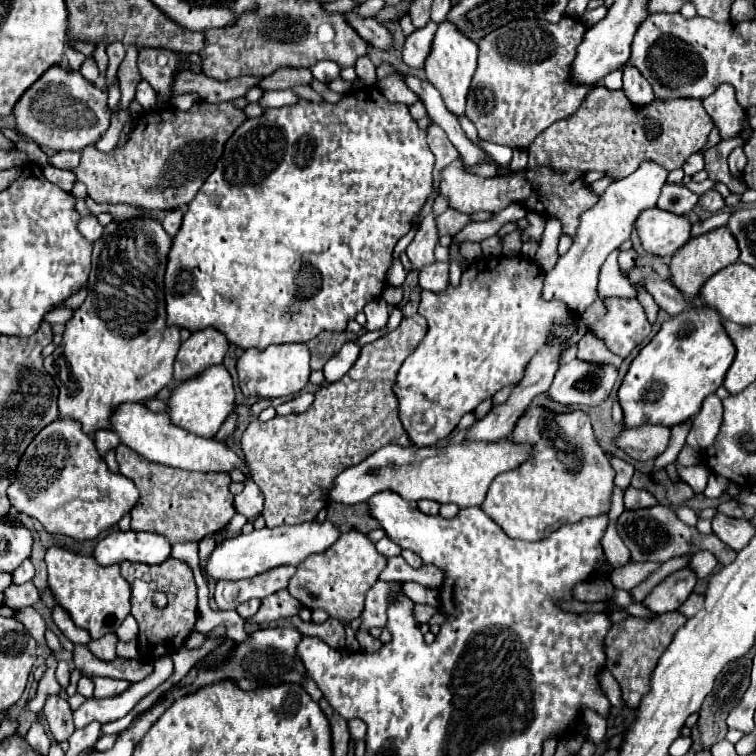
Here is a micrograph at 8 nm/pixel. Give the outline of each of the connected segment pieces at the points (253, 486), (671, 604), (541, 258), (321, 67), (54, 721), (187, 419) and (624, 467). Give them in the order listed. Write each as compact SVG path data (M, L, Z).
M247 477L245 479L245 489L239 493L239 495L235 495L235 511L237 513L241 513L241 515L245 515L249 521L253 521L255 517L259 517L261 515L261 511L263 511L263 495L261 495L261 489L257 487L257 483L251 479L251 477Z
M679 569L671 573L665 581L661 581L647 597L645 605L655 613L669 613L675 611L695 589L697 577L693 575L693 569Z
M547 215L547 225L545 225L545 231L543 231L537 255L535 255L535 261L545 271L553 269L557 259L559 259L559 253L557 253L559 235L561 235L561 221L557 217L553 217L553 215Z
M319 61L319 63L315 63L311 67L311 73L313 73L313 77L317 81L333 81L333 79L339 77L341 67L337 63L333 63L333 61Z
M49 695L47 697L43 713L45 713L47 721L49 721L49 729L51 729L53 737L59 743L71 737L71 733L75 731L73 719L71 719L71 709L59 695Z
M223 365L205 369L201 375L197 375L197 379L177 383L167 399L167 413L171 417L171 423L199 437L213 437L233 409L235 409L233 379Z
M611 457L611 467L615 469L615 485L621 487L621 489L627 489L629 487L629 481L633 477L633 465L619 459L619 457Z

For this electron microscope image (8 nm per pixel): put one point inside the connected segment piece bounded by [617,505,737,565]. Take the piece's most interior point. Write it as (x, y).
(655, 533)

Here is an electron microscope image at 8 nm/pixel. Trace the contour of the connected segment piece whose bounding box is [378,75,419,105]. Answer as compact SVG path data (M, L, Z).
M392 75L391 77L386 77L383 81L380 81L378 87L389 101L405 103L405 105L413 105L413 103L419 101L417 95L413 95L413 91L409 91L400 76Z

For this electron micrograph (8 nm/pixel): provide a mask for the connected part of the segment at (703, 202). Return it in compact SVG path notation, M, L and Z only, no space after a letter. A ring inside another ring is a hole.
M711 189L711 191L703 193L703 195L699 195L699 207L705 209L705 211L711 211L711 213L717 213L717 211L721 211L725 207L725 201L715 189Z

